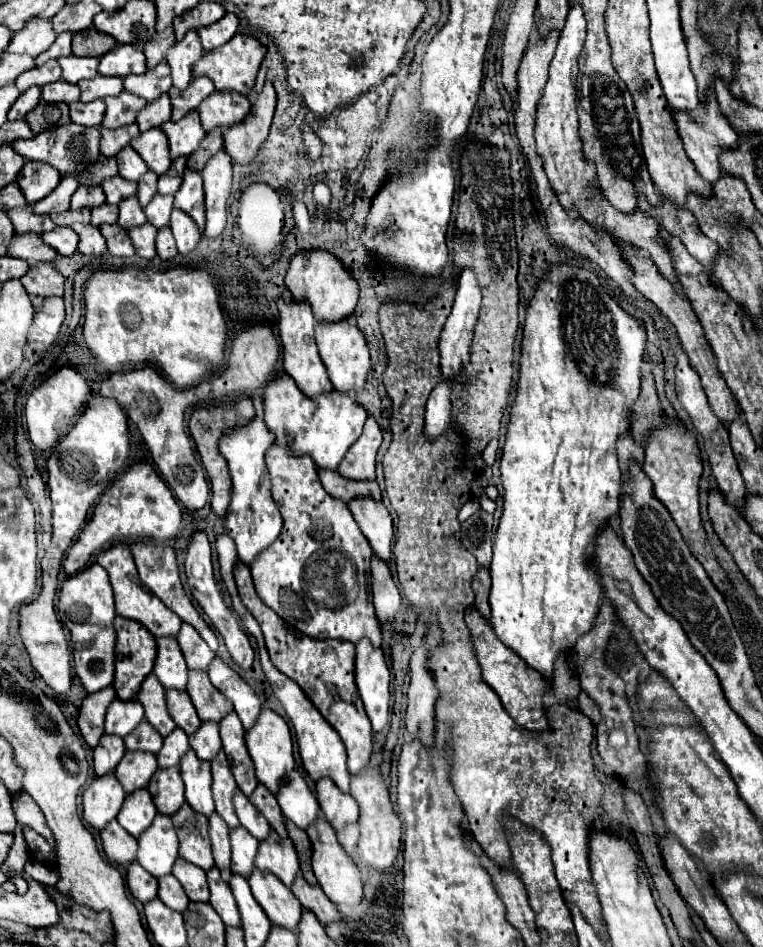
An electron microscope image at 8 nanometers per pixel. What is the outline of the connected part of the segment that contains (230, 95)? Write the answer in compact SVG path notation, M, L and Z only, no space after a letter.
M213 92L211 96L207 96L207 100L203 100L203 104L199 104L197 112L201 116L201 126L205 130L213 130L215 126L229 128L235 122L243 120L249 114L249 108L251 108L251 102L247 96L239 96L237 92Z

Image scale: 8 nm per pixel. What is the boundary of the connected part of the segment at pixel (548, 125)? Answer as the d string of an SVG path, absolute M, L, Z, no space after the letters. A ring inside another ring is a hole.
M575 6L569 10L565 28L561 32L555 56L549 66L549 80L545 84L545 92L537 106L537 128L535 128L537 150L539 156L543 158L551 186L555 188L559 202L565 208L573 208L573 202L577 198L587 200L591 188L597 186L595 166L583 160L583 142L579 140L579 122L577 122L577 74L579 74L577 58L583 48L583 42L585 42L585 18L581 6Z

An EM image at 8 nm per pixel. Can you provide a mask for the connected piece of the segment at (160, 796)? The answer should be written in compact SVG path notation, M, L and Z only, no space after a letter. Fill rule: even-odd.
M159 768L155 776L151 776L151 784L147 784L147 790L153 796L153 802L161 814L175 814L181 804L185 802L183 796L183 780L179 774L179 768Z

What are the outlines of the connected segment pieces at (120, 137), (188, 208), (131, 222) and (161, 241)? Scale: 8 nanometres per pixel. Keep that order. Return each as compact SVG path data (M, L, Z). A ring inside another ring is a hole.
M136 123L129 126L119 128L115 132L111 130L101 130L101 154L103 156L115 156L121 148L125 148L133 138L136 138L140 134L140 130Z
M187 168L187 172L183 174L183 184L181 184L179 192L175 194L175 208L187 212L195 220L199 230L203 232L205 204L203 204L203 180L201 180L199 172L191 172Z
M135 196L119 202L119 220L117 220L119 226L129 230L131 226L139 226L143 222L147 222L147 218L145 218L145 212Z
M161 228L157 234L157 256L163 260L171 260L177 254L175 248L175 238L171 234L171 228Z

